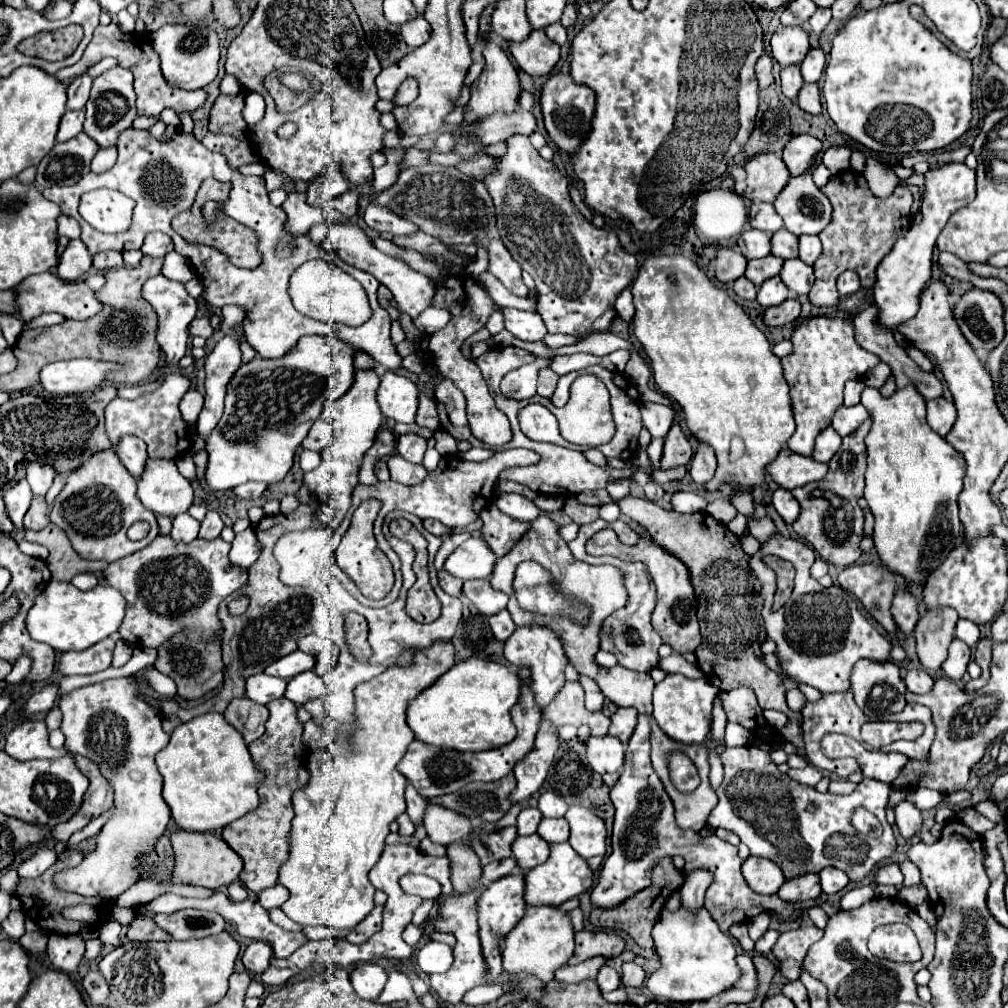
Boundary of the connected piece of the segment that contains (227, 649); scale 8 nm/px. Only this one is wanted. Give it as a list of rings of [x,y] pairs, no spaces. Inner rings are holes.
[[[311,500],[309,504],[301,504],[295,512],[291,512],[289,516],[285,514],[277,514],[277,516],[265,516],[257,526],[255,526],[255,534],[257,540],[263,546],[263,552],[259,556],[259,560],[249,568],[249,584],[234,592],[225,598],[225,602],[220,604],[218,616],[223,626],[223,634],[221,634],[221,650],[223,650],[223,664],[225,664],[225,682],[223,688],[211,698],[201,702],[195,708],[181,708],[175,700],[161,700],[161,712],[163,714],[175,714],[179,716],[183,722],[187,722],[189,718],[195,718],[199,714],[205,712],[225,712],[227,704],[233,698],[243,698],[245,696],[245,680],[253,674],[263,672],[269,664],[273,664],[275,660],[291,654],[297,650],[297,640],[305,634],[311,634],[311,610],[313,610],[313,596],[315,590],[307,590],[307,588],[297,588],[297,586],[287,586],[279,580],[279,562],[273,556],[273,548],[277,544],[277,540],[291,532],[291,530],[307,530],[307,528],[319,528],[321,524],[315,518],[315,510],[317,510],[319,502]],[[247,596],[249,598],[249,606],[241,616],[231,616],[227,612],[227,604],[231,600]]]

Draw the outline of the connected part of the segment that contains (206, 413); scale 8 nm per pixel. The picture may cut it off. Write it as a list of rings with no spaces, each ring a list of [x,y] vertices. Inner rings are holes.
[[[243,322],[235,328],[233,334],[223,336],[213,352],[205,360],[205,406],[203,412],[195,424],[195,430],[199,434],[209,434],[217,422],[223,416],[223,406],[225,406],[225,386],[233,378],[233,372],[241,366],[241,334],[243,334]]]

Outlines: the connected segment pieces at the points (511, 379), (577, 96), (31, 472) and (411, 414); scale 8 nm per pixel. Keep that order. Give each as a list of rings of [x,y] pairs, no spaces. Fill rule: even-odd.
[[[541,358],[541,364],[539,362],[533,362],[533,364],[525,364],[513,372],[509,372],[503,380],[501,380],[501,392],[507,396],[507,398],[515,398],[515,400],[527,400],[527,398],[533,398],[537,392],[535,392],[535,386],[537,386],[537,372],[539,368],[545,368],[549,366],[549,360],[547,358]]]
[[[557,74],[551,76],[541,92],[541,110],[543,110],[543,122],[551,136],[551,140],[557,144],[557,148],[565,150],[567,154],[575,154],[579,144],[589,136],[591,122],[595,116],[595,92],[585,86],[571,80],[569,74]]]
[[[31,462],[27,466],[27,476],[25,478],[27,478],[27,482],[29,482],[35,496],[45,496],[47,490],[51,488],[51,484],[53,484],[55,472],[53,472],[53,468],[49,468],[49,464]]]
[[[387,370],[381,376],[381,384],[377,390],[377,402],[387,420],[415,424],[417,406],[419,406],[419,390],[413,380],[403,374]]]

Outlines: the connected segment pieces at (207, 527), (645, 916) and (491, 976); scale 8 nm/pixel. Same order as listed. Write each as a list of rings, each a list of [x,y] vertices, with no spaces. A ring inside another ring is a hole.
[[[209,510],[205,520],[201,522],[201,530],[199,530],[199,538],[203,540],[213,540],[221,534],[223,530],[223,522],[221,522],[221,516],[215,512],[215,510]]]
[[[663,858],[655,872],[653,872],[653,884],[645,890],[641,890],[637,896],[631,896],[627,902],[623,902],[621,906],[613,908],[613,910],[599,910],[599,908],[593,908],[591,910],[591,916],[589,916],[589,922],[599,928],[599,930],[615,930],[615,932],[625,932],[629,934],[641,948],[653,948],[653,938],[651,938],[651,928],[655,924],[655,920],[659,918],[663,906],[667,904],[669,896],[673,892],[677,892],[685,882],[685,874],[681,870],[677,870],[673,866],[673,858]]]
[[[513,872],[509,876],[503,876],[497,882],[489,882],[485,892],[481,892],[481,900],[477,902],[477,912],[479,912],[479,936],[481,936],[481,954],[485,956],[487,964],[487,974],[485,980],[493,982],[501,974],[501,952],[499,952],[499,938],[505,936],[509,930],[517,926],[517,920],[525,916],[525,876],[523,872]]]

